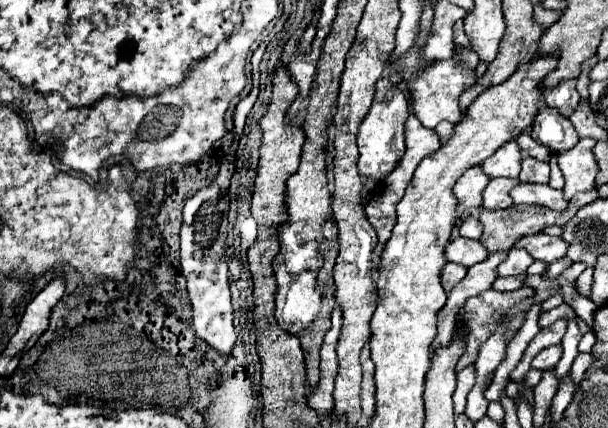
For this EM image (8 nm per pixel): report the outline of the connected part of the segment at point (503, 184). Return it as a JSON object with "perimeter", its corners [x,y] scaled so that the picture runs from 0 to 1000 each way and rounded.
{"perimeter":[[[809,416],[806,430],[793,449],[793,463],[796,463],[793,486],[836,486],[836,481],[842,481],[842,463],[836,458],[836,449],[849,425],[852,421],[842,421],[842,416]]]}

